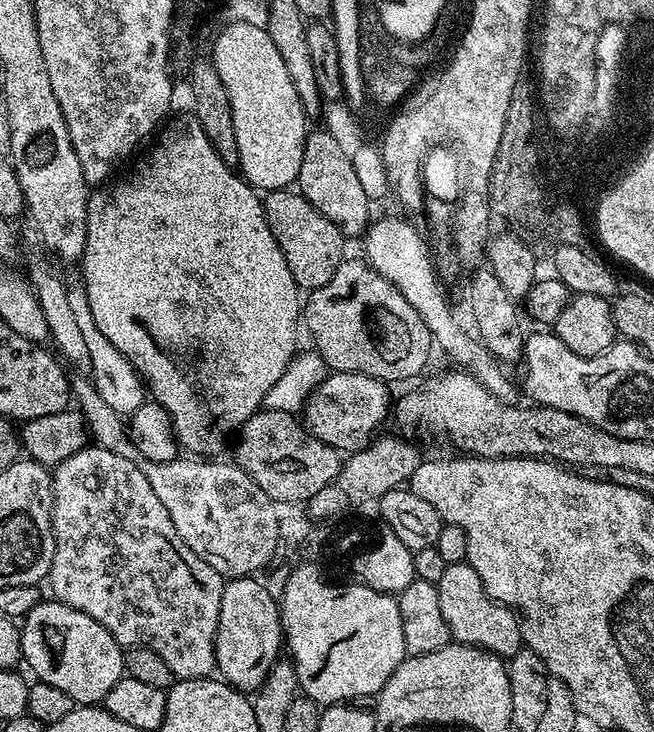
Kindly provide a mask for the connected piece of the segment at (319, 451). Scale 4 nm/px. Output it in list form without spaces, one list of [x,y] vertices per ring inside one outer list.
[[[261,410],[241,426],[235,463],[277,505],[303,505],[335,480],[342,463],[341,449],[323,444],[293,413]]]

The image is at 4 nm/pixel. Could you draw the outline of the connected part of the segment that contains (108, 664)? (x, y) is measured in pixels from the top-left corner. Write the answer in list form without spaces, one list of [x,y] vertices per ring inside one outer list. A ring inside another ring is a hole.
[[[55,598],[45,599],[38,606],[34,606],[34,610],[30,610],[30,614],[23,617],[22,624],[20,651],[23,663],[25,665],[28,663],[32,667],[32,672],[36,675],[33,677],[39,683],[58,686],[58,690],[70,694],[70,698],[77,705],[99,705],[104,696],[110,694],[110,686],[114,686],[114,682],[118,682],[126,674],[124,671],[125,649],[109,634],[106,626],[94,622],[94,618],[90,618],[70,606],[61,604]]]

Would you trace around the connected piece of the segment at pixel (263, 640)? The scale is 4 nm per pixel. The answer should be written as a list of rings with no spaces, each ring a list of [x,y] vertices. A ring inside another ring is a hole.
[[[237,576],[229,579],[222,590],[222,602],[218,614],[216,647],[214,655],[219,675],[233,688],[245,693],[255,693],[268,677],[268,672],[282,652],[282,629],[280,627],[280,606],[275,595],[268,593],[264,584],[259,584],[252,576]]]

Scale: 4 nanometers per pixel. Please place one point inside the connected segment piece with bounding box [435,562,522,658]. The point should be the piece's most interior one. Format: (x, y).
(472, 617)

